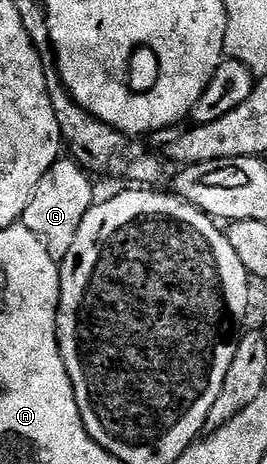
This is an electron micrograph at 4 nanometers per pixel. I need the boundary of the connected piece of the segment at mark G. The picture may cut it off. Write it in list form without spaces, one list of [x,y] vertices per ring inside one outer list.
[[[61,158],[42,174],[42,182],[34,190],[30,202],[26,206],[22,223],[26,230],[30,230],[46,246],[50,258],[57,262],[70,254],[70,246],[74,246],[74,238],[78,234],[78,226],[82,226],[82,218],[91,210],[94,197],[92,197],[92,180],[86,169],[71,158]]]

